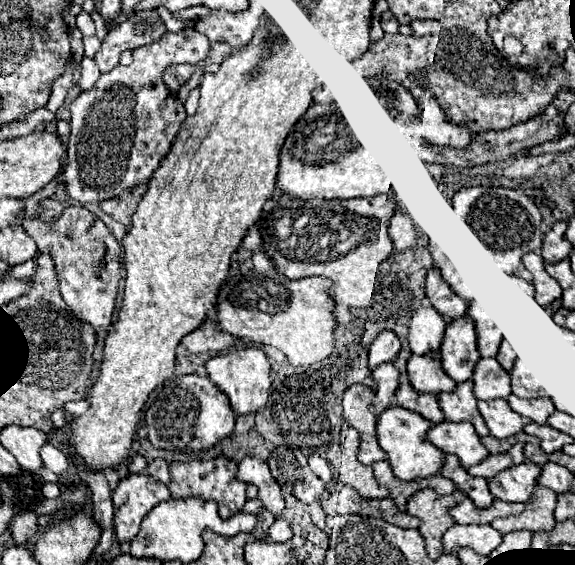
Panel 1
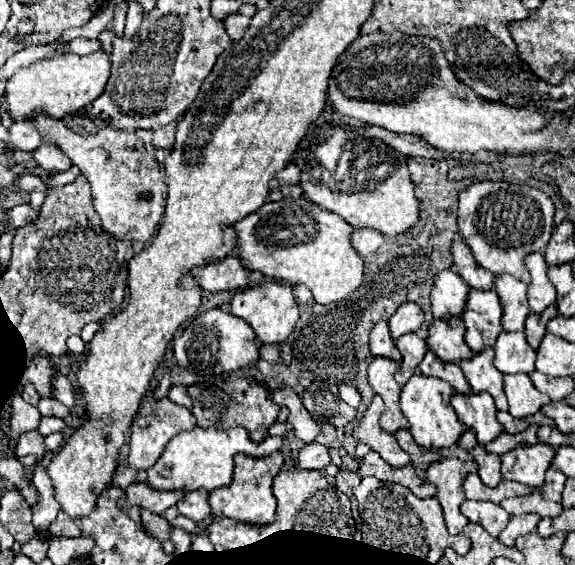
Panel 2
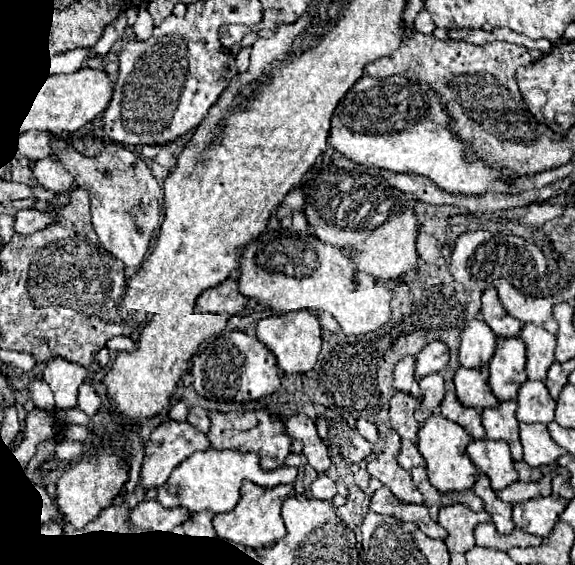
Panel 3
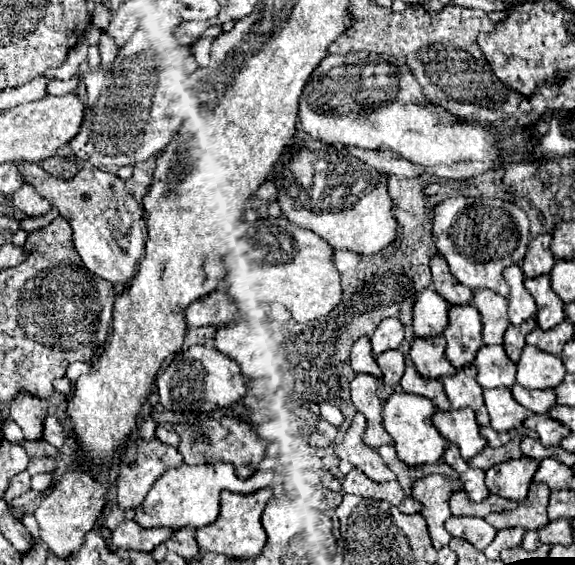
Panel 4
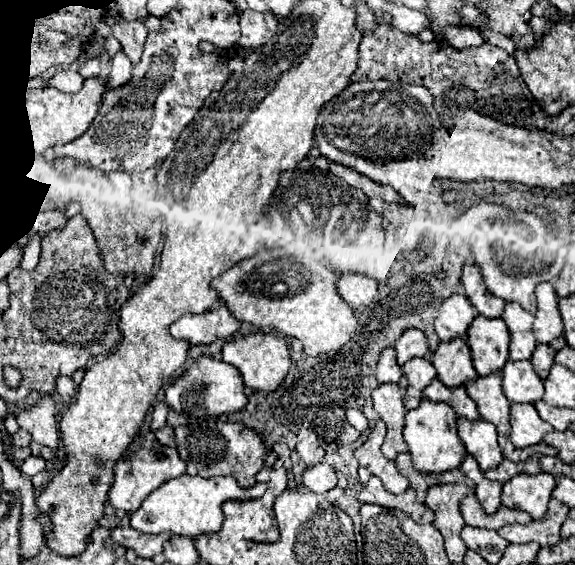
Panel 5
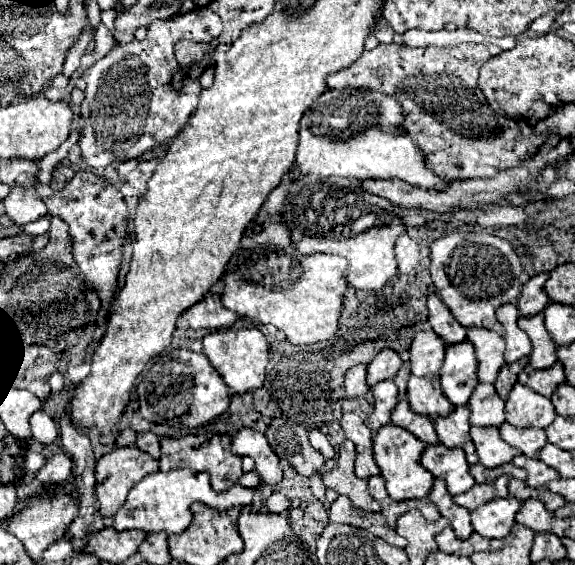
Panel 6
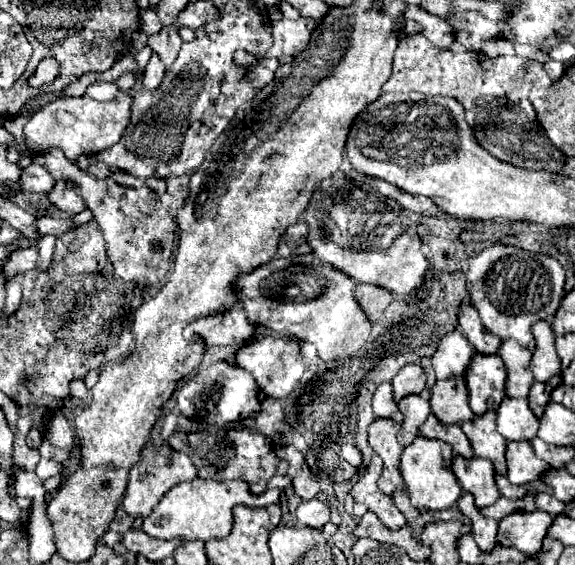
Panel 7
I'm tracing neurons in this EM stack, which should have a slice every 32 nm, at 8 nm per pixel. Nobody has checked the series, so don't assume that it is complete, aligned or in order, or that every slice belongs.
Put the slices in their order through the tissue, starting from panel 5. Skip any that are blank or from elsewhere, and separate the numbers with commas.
5, 7, 2, 4, 3, 1, 6

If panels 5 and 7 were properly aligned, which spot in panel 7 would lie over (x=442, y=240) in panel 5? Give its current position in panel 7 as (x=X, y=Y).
(x=437, y=282)

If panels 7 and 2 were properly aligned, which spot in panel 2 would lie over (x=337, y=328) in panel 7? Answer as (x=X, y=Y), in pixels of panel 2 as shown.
(x=329, y=270)

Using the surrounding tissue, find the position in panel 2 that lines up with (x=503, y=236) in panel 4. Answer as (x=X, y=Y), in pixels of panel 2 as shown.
(x=527, y=223)

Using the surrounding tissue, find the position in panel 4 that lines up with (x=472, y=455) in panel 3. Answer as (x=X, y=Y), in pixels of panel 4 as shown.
(x=439, y=428)

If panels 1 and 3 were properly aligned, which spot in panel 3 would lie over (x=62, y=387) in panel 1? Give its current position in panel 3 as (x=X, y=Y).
(x=118, y=322)

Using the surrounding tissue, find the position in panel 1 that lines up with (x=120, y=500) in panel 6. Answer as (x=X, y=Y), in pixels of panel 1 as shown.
(x=136, y=528)

